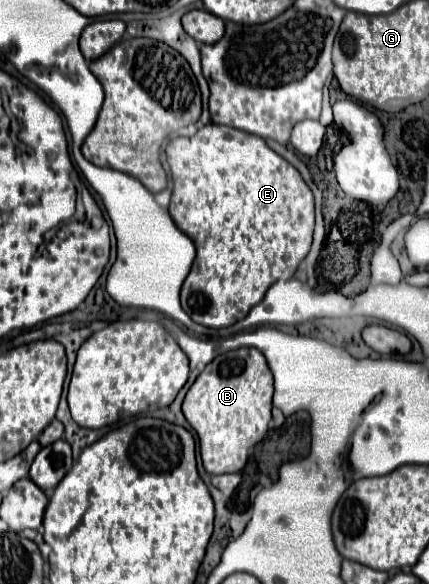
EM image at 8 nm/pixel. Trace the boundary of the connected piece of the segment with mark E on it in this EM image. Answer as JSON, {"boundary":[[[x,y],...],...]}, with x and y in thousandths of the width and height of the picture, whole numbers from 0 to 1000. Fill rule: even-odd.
{"boundary":[[[487,211],[445,235],[408,235],[385,262],[403,303],[394,365],[459,423],[445,467],[422,491],[422,526],[464,557],[534,560],[562,550],[641,481],[678,478],[692,454],[716,440],[734,389],[730,330],[697,293],[627,255],[608,235],[524,214]]]}

